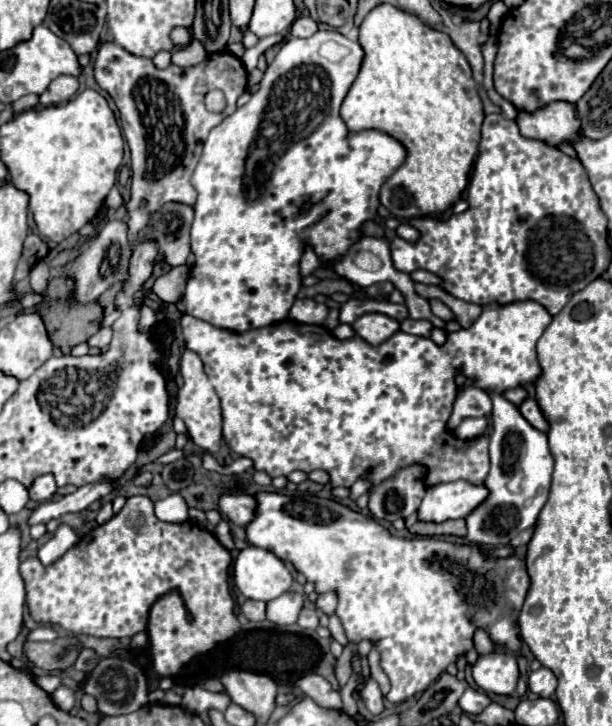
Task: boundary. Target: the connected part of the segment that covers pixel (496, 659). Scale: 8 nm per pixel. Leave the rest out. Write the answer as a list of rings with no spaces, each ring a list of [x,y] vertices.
[[[493,652],[487,656],[479,656],[473,666],[473,680],[479,688],[493,694],[513,694],[519,680],[519,666],[513,654]]]

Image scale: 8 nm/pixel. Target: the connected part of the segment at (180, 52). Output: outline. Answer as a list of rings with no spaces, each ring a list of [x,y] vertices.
[[[191,40],[185,48],[177,48],[171,52],[171,64],[175,66],[195,66],[207,58],[207,52],[199,40]]]

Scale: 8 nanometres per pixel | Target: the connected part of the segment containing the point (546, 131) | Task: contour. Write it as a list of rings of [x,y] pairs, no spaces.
[[[555,100],[537,108],[535,112],[517,110],[515,118],[521,136],[531,140],[541,140],[549,146],[573,144],[573,140],[581,140],[579,134],[579,118],[575,116],[575,104],[567,104],[565,100]]]

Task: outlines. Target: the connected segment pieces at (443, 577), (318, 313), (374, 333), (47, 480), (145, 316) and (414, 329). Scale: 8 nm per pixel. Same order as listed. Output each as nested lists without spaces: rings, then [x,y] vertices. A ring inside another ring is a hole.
[[[259,492],[255,500],[259,500],[259,506],[255,520],[245,528],[247,540],[253,546],[273,552],[283,562],[291,562],[297,572],[305,574],[305,578],[315,584],[317,594],[329,590],[337,594],[339,606],[335,614],[339,616],[349,642],[359,644],[361,640],[369,640],[381,654],[381,668],[391,680],[391,690],[387,694],[389,702],[397,704],[427,690],[449,664],[457,662],[459,656],[465,656],[473,648],[473,634],[479,628],[485,630],[495,644],[505,646],[511,652],[521,650],[523,640],[519,638],[517,616],[531,584],[523,558],[491,558],[475,546],[425,536],[395,536],[373,516],[363,516],[331,498]],[[463,574],[473,574],[473,604],[467,604],[465,594],[461,592],[459,580],[465,584]]]
[[[303,298],[303,300],[295,300],[289,318],[303,322],[303,324],[323,324],[323,320],[327,318],[329,308],[325,304],[317,304],[311,298]]]
[[[365,314],[359,320],[355,320],[353,330],[365,342],[377,346],[377,344],[385,342],[389,336],[393,336],[399,330],[399,322],[385,316],[385,314]]]
[[[47,474],[47,476],[37,476],[29,488],[29,496],[35,502],[45,502],[51,500],[57,492],[57,484],[55,484],[55,476]]]
[[[141,306],[141,316],[139,316],[139,330],[147,332],[153,324],[157,322],[157,312],[149,306]]]
[[[425,320],[401,322],[401,330],[407,334],[415,334],[415,336],[429,336],[429,334],[425,334]]]

